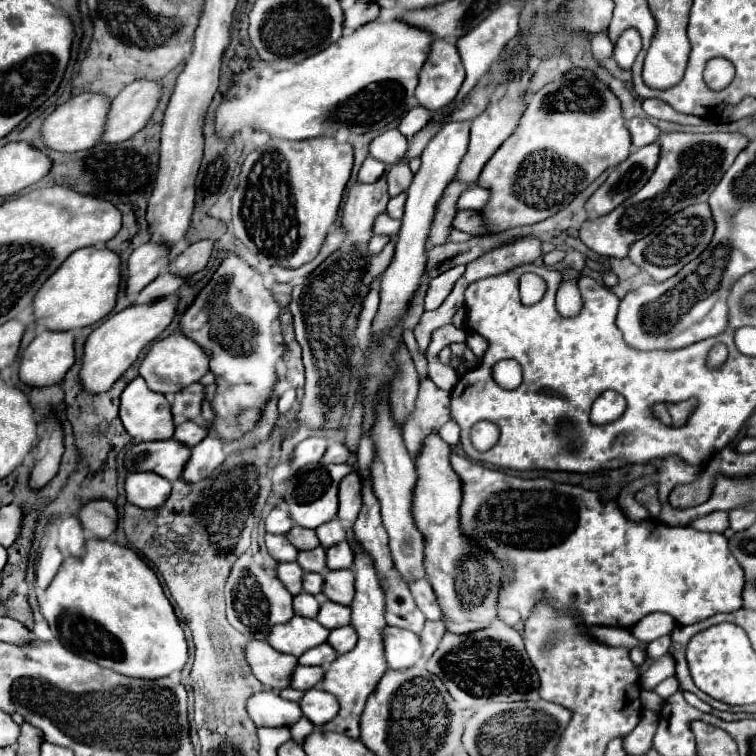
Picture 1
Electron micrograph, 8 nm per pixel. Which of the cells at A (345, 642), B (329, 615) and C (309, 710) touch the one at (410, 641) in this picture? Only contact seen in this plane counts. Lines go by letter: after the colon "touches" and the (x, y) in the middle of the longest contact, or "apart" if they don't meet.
A: apart
B: apart
C: apart

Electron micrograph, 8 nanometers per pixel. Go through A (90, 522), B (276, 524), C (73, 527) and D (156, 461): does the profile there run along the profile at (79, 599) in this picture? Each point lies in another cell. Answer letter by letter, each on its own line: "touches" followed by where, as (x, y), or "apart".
A: touches (97, 538)
B: apart
C: touches (79, 555)
D: apart

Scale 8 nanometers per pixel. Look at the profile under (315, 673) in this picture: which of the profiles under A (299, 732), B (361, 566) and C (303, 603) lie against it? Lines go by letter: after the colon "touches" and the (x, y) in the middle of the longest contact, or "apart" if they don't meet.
A: apart
B: touches (321, 679)
C: apart

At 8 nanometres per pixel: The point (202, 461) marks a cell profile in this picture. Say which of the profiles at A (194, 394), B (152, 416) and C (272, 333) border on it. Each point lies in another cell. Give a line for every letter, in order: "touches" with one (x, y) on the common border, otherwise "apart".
A: apart
B: apart
C: touches (218, 439)

